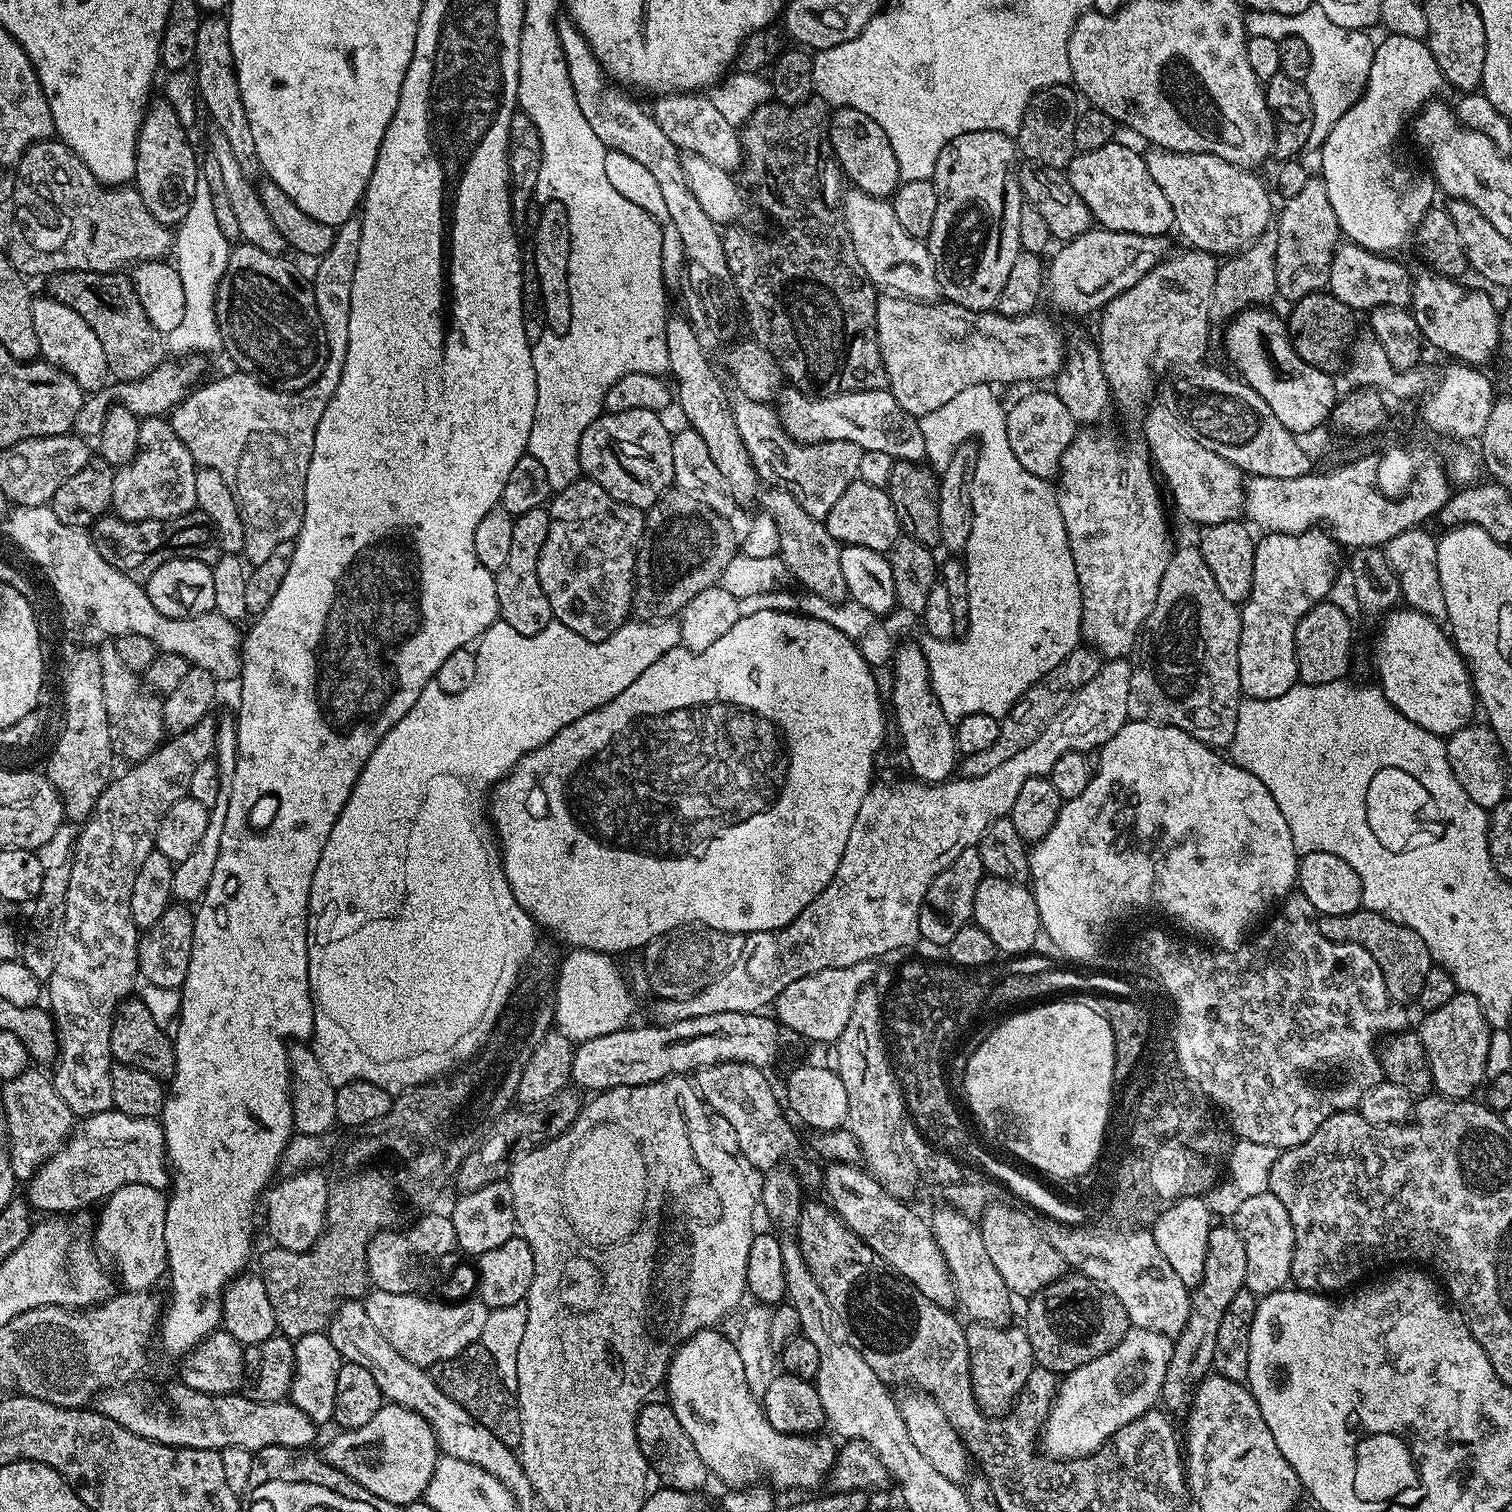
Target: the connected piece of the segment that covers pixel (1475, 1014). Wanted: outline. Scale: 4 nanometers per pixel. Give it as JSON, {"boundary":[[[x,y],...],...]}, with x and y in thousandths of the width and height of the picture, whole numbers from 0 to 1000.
{"boundary":[[[964,655],[962,660],[959,660],[959,663],[956,663],[956,665],[951,665],[951,668],[944,670],[941,673],[942,675],[938,678],[939,688],[943,694],[943,700],[946,702],[946,710],[947,711],[948,720],[952,724],[958,728],[970,728],[974,724],[974,722],[976,719],[982,716],[983,712],[983,694],[985,694],[985,687],[987,681],[984,679],[983,676],[983,671],[981,667],[978,663],[978,660],[975,660],[972,657]]]}

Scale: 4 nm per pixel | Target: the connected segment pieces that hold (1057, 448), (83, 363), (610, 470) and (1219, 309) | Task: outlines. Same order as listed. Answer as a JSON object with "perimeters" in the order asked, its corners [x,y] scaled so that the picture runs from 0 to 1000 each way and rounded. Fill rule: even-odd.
{"perimeters":[[[[698,259],[683,259],[668,270],[667,275],[668,298],[671,298],[676,308],[683,310],[685,315],[690,317],[696,319],[700,315],[702,300],[705,300],[712,285],[712,278],[708,276],[708,271],[705,271],[702,263],[700,263]]],[[[27,194],[22,198],[20,208],[22,210],[22,221],[25,221],[25,229],[28,237],[46,247],[46,250],[49,250],[49,253],[52,253],[56,260],[65,259],[72,253],[73,247],[70,234],[67,232],[67,226],[65,226],[62,218],[57,216],[57,213],[50,205],[46,205],[46,202],[35,198],[31,194]]],[[[414,271],[413,272],[403,272],[397,274],[393,279],[390,279],[390,282],[388,282],[388,284],[384,290],[384,312],[387,315],[393,319],[396,319],[396,321],[398,321],[398,324],[401,324],[401,327],[403,327],[409,332],[414,332],[417,335],[424,337],[431,336],[433,332],[435,332],[435,329],[442,325],[446,320],[446,300],[444,300],[445,286],[442,286],[440,281],[437,278],[437,276],[435,273],[430,271]]],[[[843,152],[835,153],[829,161],[822,164],[810,171],[805,177],[803,184],[803,194],[802,195],[802,202],[800,202],[800,212],[802,215],[809,215],[815,211],[819,206],[823,206],[825,204],[833,204],[841,202],[841,198],[845,198],[844,192],[844,169],[845,168],[845,155]]]]}

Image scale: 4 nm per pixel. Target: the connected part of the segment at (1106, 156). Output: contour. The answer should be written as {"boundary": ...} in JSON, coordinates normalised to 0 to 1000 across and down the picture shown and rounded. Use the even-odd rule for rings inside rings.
{"boundary":[[[741,95],[732,95],[729,99],[712,101],[705,112],[708,123],[713,126],[713,131],[718,134],[727,150],[745,155],[772,157],[778,147],[776,139],[771,134],[771,128],[766,126],[766,120],[761,118],[756,103]]]}

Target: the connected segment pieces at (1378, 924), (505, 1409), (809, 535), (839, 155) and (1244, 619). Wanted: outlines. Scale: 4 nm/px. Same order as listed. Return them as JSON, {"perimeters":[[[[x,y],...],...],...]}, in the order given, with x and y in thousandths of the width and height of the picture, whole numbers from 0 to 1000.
{"perimeters":[[[[904,602],[893,604],[873,606],[872,609],[873,617],[880,620],[880,623],[897,624],[904,628],[906,634],[911,636],[911,642],[914,642],[921,661],[924,663],[936,662],[937,658],[943,649],[943,644],[946,644],[948,639],[948,636],[946,628],[943,628],[943,623],[940,623],[940,620],[935,618],[935,615],[917,608],[914,604]]],[[[316,888],[308,890],[300,898],[286,902],[284,905],[286,914],[289,915],[296,925],[303,927],[306,932],[313,937],[319,943],[321,943],[337,958],[343,958],[345,954],[345,940],[344,940],[344,929],[341,927],[339,919],[332,914],[329,906],[327,903],[327,898],[321,894],[321,890]]],[[[509,322],[505,326],[504,333],[507,335],[507,341],[512,343],[512,345],[515,348],[515,356],[516,356],[516,364],[515,367],[521,373],[521,377],[524,384],[527,384],[530,388],[538,394],[543,394],[551,398],[556,398],[561,394],[560,390],[560,385],[557,382],[557,374],[554,372],[556,368],[556,360],[554,360],[552,356],[549,356],[549,353],[546,351],[544,344],[539,344],[536,340],[533,340],[533,337],[530,337],[530,335],[521,325],[518,325],[517,323]]],[[[554,71],[548,77],[548,92],[549,100],[553,104],[553,108],[564,125],[583,131],[589,130],[597,120],[594,112],[594,104],[591,104],[586,86],[578,81],[570,73]]],[[[866,351],[858,354],[840,352],[831,357],[829,364],[829,388],[820,402],[820,424],[819,425],[819,448],[820,457],[825,462],[837,463],[851,459],[858,452],[858,438],[856,419],[858,411],[870,399],[876,399],[884,384],[884,375],[888,373],[888,362],[876,351]]]]}

